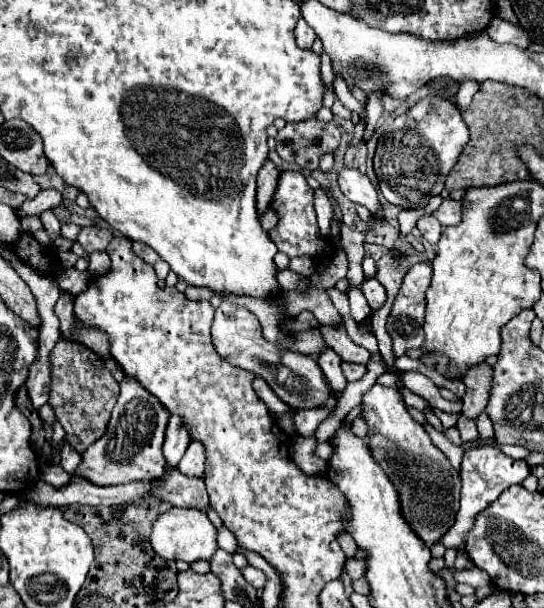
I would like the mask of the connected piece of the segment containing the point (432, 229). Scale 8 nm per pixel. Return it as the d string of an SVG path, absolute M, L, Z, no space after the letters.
M421 217L417 221L417 229L421 231L423 239L431 245L437 245L439 237L441 237L441 223L437 223L435 217Z

